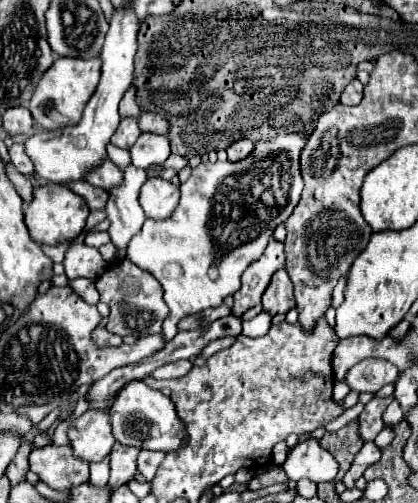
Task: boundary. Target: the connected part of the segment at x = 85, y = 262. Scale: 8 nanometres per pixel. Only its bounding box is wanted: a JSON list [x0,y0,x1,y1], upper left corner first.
[63,242,107,280]

